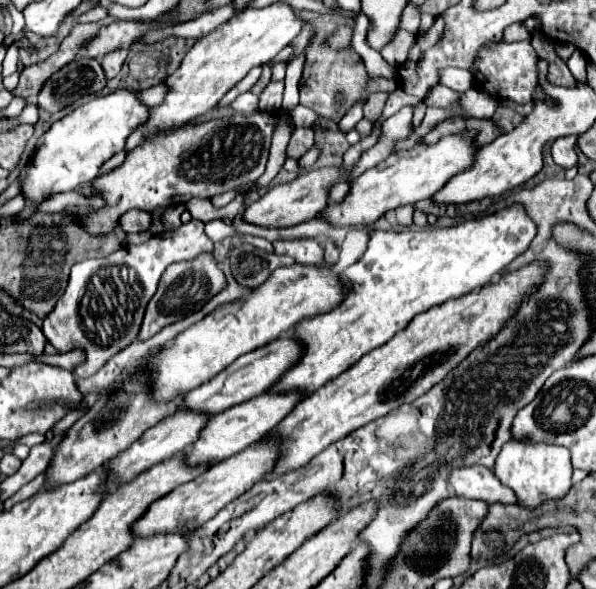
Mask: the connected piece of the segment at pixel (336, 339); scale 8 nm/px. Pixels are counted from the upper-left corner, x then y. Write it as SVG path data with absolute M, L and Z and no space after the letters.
M512 204L494 214L448 228L422 232L372 230L364 256L342 272L346 300L334 308L334 312L304 320L294 328L294 334L306 342L306 358L302 358L272 392L300 388L312 394L356 364L364 354L386 344L396 332L404 330L416 314L490 284L496 274L530 248L536 230L536 222L522 204Z

